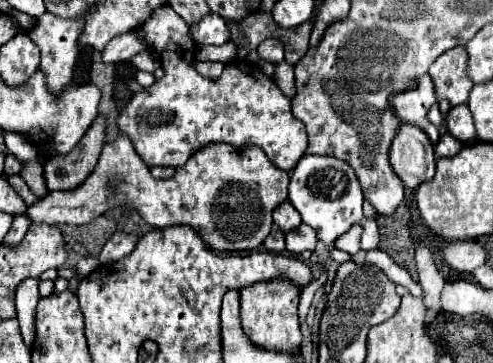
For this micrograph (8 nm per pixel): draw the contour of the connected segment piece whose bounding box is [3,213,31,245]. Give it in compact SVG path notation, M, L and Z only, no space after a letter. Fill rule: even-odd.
M27 213L13 215L13 225L11 225L9 233L5 235L5 241L3 241L3 243L7 243L7 245L17 245L17 243L25 237L25 233L27 233L29 225L31 225L31 221L29 221Z

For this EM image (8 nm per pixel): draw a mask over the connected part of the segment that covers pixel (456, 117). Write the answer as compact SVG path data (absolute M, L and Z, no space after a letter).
M467 105L451 107L451 111L447 115L447 131L463 143L477 141L475 123L473 123L473 117L471 117L471 111Z

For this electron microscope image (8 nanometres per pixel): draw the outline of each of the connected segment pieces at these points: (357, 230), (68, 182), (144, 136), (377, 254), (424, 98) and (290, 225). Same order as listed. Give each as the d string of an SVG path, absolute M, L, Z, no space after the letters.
M353 225L353 229L349 229L349 233L345 233L343 237L339 237L335 241L335 247L349 253L349 255L355 255L359 249L361 249L361 225Z
M99 115L71 153L45 161L49 191L75 189L93 173L101 149L105 145L105 127L107 117Z
M169 5L155 9L155 13L141 25L141 29L149 45L159 55L163 55L161 59L165 75L161 81L155 81L151 87L133 95L129 105L117 117L117 125L125 135L129 135L147 167L181 167L195 151L203 149L213 141L221 141L233 145L235 149L245 145L257 145L265 151L265 155L275 167L283 171L295 169L297 161L305 155L307 149L305 125L291 115L291 101L281 93L281 89L271 81L271 77L267 77L257 65L249 63L241 63L241 67L227 65L219 79L201 77L191 65L195 57L195 43L189 39L189 25Z
M369 249L369 251L365 251L365 263L381 269L391 281L401 283L401 285L406 287L411 295L415 297L422 297L424 295L423 287L417 281L413 281L411 275L405 269L401 269L385 251L381 251L381 249Z
M429 75L419 77L417 89L409 89L409 91L403 91L391 97L391 107L395 115L403 123L413 123L417 127L423 127L423 131L435 145L439 141L439 129L425 119L433 103L435 103L435 93L433 93L433 81Z
M289 201L281 203L275 211L273 211L273 221L279 225L279 229L283 233L291 231L291 229L297 229L301 225L301 217L299 213L293 209L293 205L289 205Z

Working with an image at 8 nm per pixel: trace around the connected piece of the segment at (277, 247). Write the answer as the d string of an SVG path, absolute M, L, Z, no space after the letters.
M273 229L271 231L271 235L265 239L265 247L269 249L269 251L275 251L275 253L281 253L283 249L285 249L285 235L277 229Z

